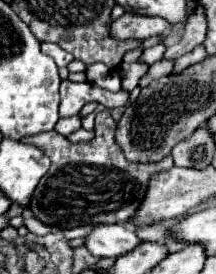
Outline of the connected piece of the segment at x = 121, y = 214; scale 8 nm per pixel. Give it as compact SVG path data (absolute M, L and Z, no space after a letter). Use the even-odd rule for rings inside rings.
M107 110L105 114L97 116L95 138L89 142L73 144L55 130L33 134L21 142L39 146L51 158L49 174L45 174L45 178L41 178L37 184L37 190L33 190L33 198L29 200L27 208L37 220L59 230L129 220L141 206L141 198L145 198L145 186L149 184L149 178L173 166L171 156L155 164L135 164L125 160L115 142L115 120Z

